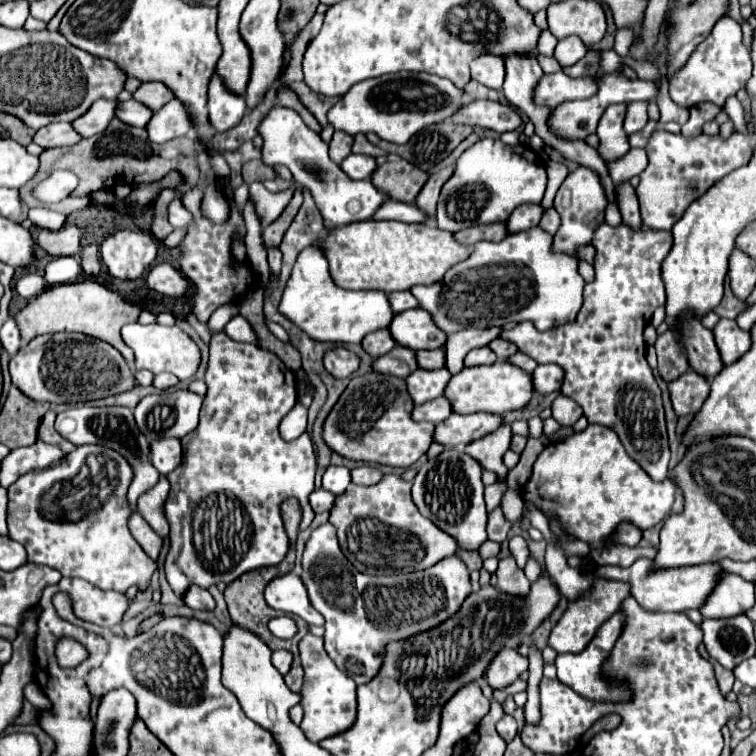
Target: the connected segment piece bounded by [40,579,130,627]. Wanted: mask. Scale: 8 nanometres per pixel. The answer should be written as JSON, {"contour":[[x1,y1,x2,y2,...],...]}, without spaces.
{"contour":[[62,579,60,583,46,587,40,601,52,601,52,595,58,591,70,593,78,617,102,627,118,625,130,605,130,599,124,593,102,591,84,579]]}

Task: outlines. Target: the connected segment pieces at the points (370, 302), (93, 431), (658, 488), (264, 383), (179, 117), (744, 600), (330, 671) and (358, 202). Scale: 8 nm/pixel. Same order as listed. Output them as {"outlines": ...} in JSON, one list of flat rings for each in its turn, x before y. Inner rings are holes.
{"outlines":[[[306,247,292,269,284,287,278,311,298,325,310,339,330,343,360,343,370,331,388,327,394,313,388,307,386,293,382,291,344,291,336,287,328,275,328,261,318,247]],[[74,407,68,411,58,413,56,417,56,431,72,441,74,445,86,445,86,443,96,443,96,445,104,445,110,447,114,451,120,451,120,455,124,455,128,459,128,463,132,463,134,469,134,481,128,489,128,507,136,509,136,499,140,493,148,491,152,485,156,485,160,473,152,467,150,463,150,451,148,451,148,441,146,437,140,433,140,429,134,423,134,415,128,407]],[[588,425,580,433,574,433,560,443,548,443,548,447,544,447,544,451,536,459,532,477,522,487,522,497,524,501,538,505,540,511,562,519,564,529,572,531,580,541,590,543,590,547,602,547,604,539,616,529,620,521,632,521,642,531,660,523,672,511,674,491,676,489,670,479,662,483,654,483,652,479,648,479,648,473,634,463,634,459,628,457,614,429,604,425]],[[216,333,210,341,210,359,204,381,208,385,208,393,200,411,200,425,196,431,180,439,184,449,182,463,166,475,170,481,170,493,164,503,164,517,170,525,170,549,164,571,178,597,182,597,192,583,210,587,224,581,228,585,246,571,278,565,290,549,290,539,280,515,280,505,286,499,298,499,302,507,300,529,306,529,314,519,314,511,308,505,316,473,316,455,310,437,304,433,296,441,288,443,278,433,282,417,296,401,296,375,288,371,272,351,260,349,252,343,236,343,226,333],[196,517,202,517,200,533,204,545,194,543]],[[172,99,170,103,160,107,150,117,146,131,148,131,148,139,152,139,152,143,166,143,174,137,188,135,192,131,192,123,184,111,184,105,176,99]],[[724,573,718,577,712,593,700,607,702,617,722,619,744,613,754,603,754,585,734,573]],[[306,635,306,639,300,641,300,657,306,673,300,701,300,705,304,707,304,719,300,723,300,729,314,743,324,737,334,737,342,731,348,731,356,721,356,683,352,679,346,679,346,675,338,671,332,659,328,659,322,637]],[[276,105,268,113,268,117,260,123,258,131,264,139,262,161,268,163,270,167,276,163,286,165,292,171,296,183,310,189,310,193,316,201,316,207,320,209,320,213,324,217,326,229,370,219,372,213,388,199,388,197,384,197,384,193,376,191,376,187,372,187,370,181,348,179,344,175,344,171,336,163,332,163,332,159,328,157,328,145,320,139,318,133,314,133,312,129,308,129,304,125,304,121,300,119,300,115,296,111]]]}

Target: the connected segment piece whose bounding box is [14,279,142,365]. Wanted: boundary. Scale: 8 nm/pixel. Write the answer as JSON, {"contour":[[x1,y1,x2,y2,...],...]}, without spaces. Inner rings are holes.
{"contour":[[82,281,82,283,68,283,68,285,54,285,42,291,38,297,34,297,22,311,14,315,14,321,20,329,22,343,28,343,36,335,46,333,58,333,58,331,76,331,90,335,94,339,112,343,128,365,132,365,132,351,126,347,126,343,120,337,120,329,126,323,132,323,138,319,142,307,126,303,118,293,102,287,96,281]]}

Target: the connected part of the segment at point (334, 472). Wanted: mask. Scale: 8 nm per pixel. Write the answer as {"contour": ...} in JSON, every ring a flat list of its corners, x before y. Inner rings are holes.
{"contour":[[328,467,324,477,322,477,322,489,340,495,346,491,346,487,350,485,350,471,346,467]]}

